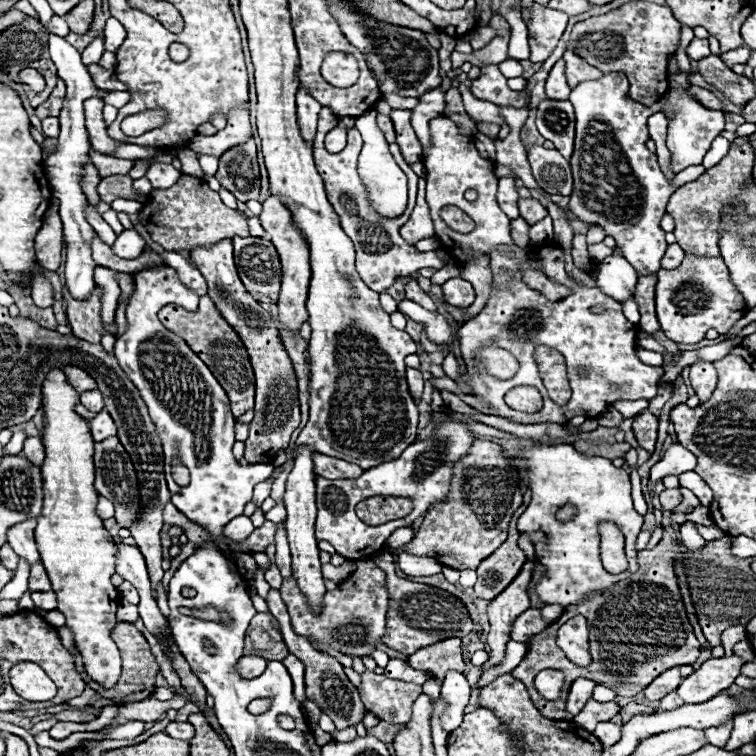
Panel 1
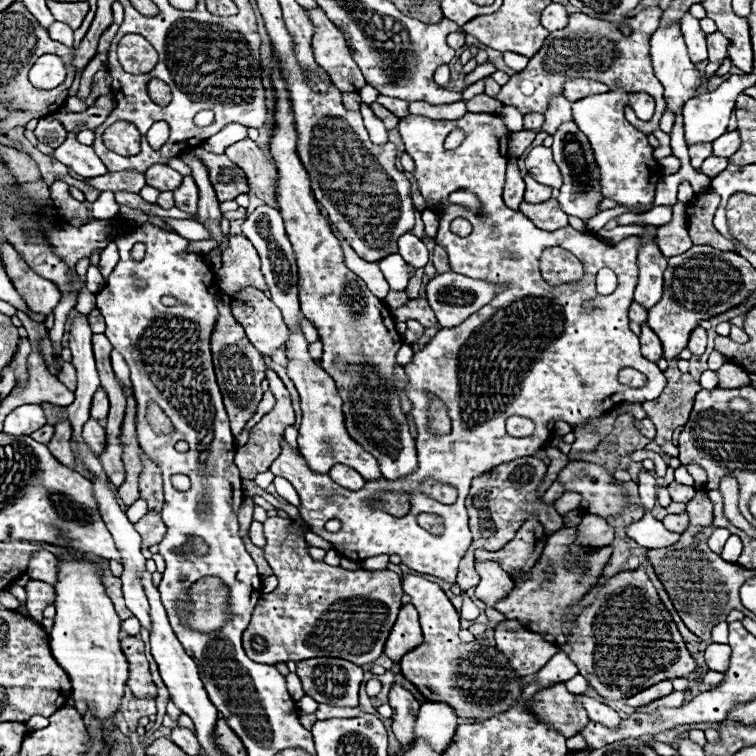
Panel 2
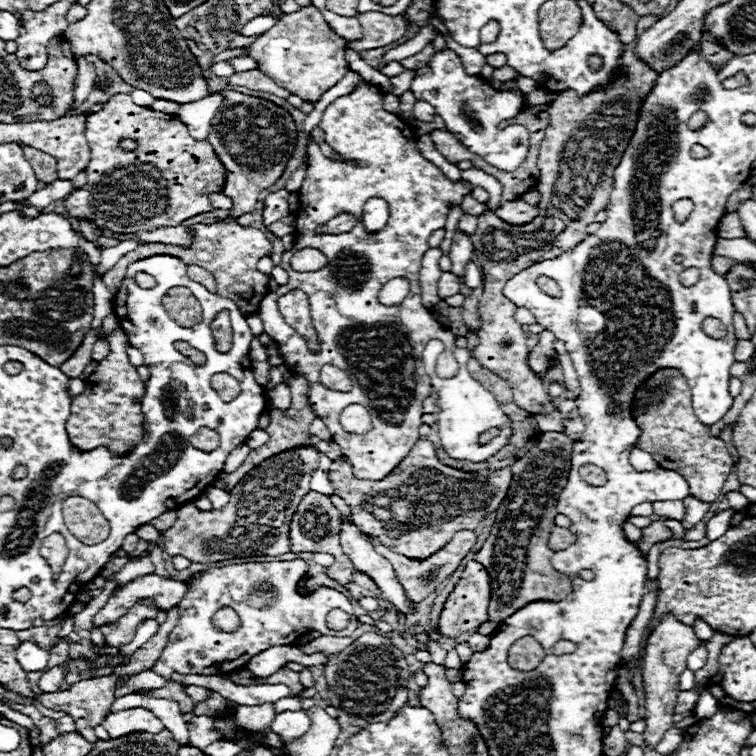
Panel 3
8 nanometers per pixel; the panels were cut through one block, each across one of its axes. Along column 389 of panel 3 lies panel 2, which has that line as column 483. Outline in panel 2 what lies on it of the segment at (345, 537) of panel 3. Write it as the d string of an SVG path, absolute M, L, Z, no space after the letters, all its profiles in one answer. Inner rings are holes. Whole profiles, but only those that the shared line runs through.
M486 560L486 562L474 562L476 572L480 576L480 582L476 586L476 598L486 602L488 606L494 606L496 600L506 596L510 592L510 576L502 570L498 562Z

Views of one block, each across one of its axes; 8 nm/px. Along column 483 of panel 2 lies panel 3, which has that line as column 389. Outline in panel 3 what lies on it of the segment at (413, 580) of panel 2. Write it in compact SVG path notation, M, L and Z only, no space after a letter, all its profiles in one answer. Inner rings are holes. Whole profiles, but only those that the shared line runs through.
M374 632L362 634L354 644L338 654L330 654L324 664L324 676L328 682L328 698L330 704L338 708L338 724L342 732L336 740L336 750L362 728L392 720L394 714L406 704L408 688L400 686L398 682L404 678L406 672L398 666L408 666L404 654L384 636ZM354 722L354 724L350 724Z

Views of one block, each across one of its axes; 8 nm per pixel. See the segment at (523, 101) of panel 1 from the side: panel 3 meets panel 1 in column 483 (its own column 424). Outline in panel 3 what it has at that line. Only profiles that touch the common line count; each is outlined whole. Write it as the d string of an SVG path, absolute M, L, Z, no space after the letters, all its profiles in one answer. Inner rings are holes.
M450 48L436 52L426 68L416 71L410 90L417 100L426 100L444 118L448 132L458 134L456 138L470 148L470 152L480 154L488 164L498 170L514 170L526 158L528 152L528 132L524 126L506 126L498 130L498 124L514 118L524 106L524 94L494 90L490 82L480 76L468 76L462 68L460 56Z

